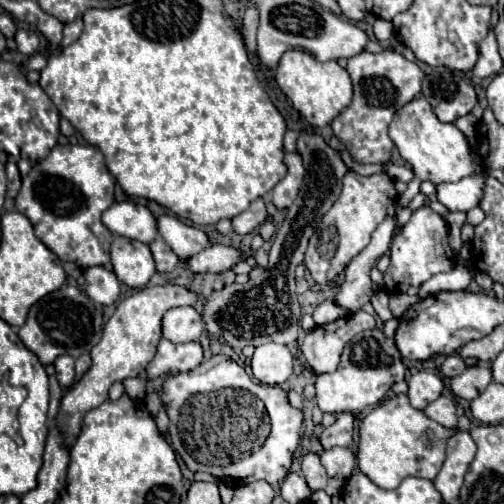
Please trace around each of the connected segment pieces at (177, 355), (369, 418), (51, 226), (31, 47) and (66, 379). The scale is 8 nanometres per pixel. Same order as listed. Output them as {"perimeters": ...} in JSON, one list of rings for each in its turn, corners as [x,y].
{"perimeters":[[[[162,339],[156,347],[156,355],[146,367],[146,379],[156,379],[164,373],[190,371],[202,363],[202,347],[200,343],[180,343],[174,345],[168,339]]],[[[392,395],[372,409],[360,421],[360,443],[358,443],[358,467],[372,483],[382,489],[396,489],[406,477],[434,479],[446,457],[446,441],[456,429],[446,429],[440,423],[428,419],[420,409],[414,409],[408,395]]],[[[56,145],[44,161],[32,163],[32,171],[22,179],[22,189],[16,197],[16,207],[34,227],[36,237],[60,259],[76,263],[80,269],[106,265],[110,261],[112,233],[100,221],[102,213],[114,203],[116,181],[104,165],[104,157],[94,145]]],[[[20,29],[16,33],[16,43],[18,43],[18,51],[22,55],[34,55],[40,47],[40,37],[36,31],[30,31],[30,29]]],[[[60,355],[54,361],[54,367],[56,367],[56,375],[58,375],[62,389],[68,389],[74,381],[74,359],[70,355]]]]}

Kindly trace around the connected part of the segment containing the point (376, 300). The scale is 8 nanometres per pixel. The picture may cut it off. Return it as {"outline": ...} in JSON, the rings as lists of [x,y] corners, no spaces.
{"outline":[[[378,291],[378,293],[374,293],[370,303],[372,303],[374,311],[378,313],[378,317],[380,317],[382,321],[388,321],[388,319],[392,317],[392,313],[390,313],[390,309],[388,309],[388,295],[386,295],[384,291]]]}

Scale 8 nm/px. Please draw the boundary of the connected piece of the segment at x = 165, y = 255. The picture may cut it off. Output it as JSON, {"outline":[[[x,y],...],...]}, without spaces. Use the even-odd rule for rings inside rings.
{"outline":[[[156,237],[156,241],[150,245],[154,261],[156,261],[156,269],[158,273],[170,273],[176,265],[178,265],[178,257],[176,253],[166,245],[166,241],[162,237]]]}

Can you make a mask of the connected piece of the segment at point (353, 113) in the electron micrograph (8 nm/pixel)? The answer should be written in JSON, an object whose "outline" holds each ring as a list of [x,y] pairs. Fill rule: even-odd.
{"outline":[[[394,51],[382,53],[358,53],[348,59],[346,71],[350,73],[354,85],[354,101],[352,105],[342,111],[334,121],[332,129],[334,135],[340,139],[344,149],[352,155],[352,159],[360,165],[366,163],[386,163],[390,159],[390,151],[394,143],[388,137],[388,123],[392,121],[394,113],[404,107],[414,97],[420,97],[420,85],[424,73],[420,67]]]}

